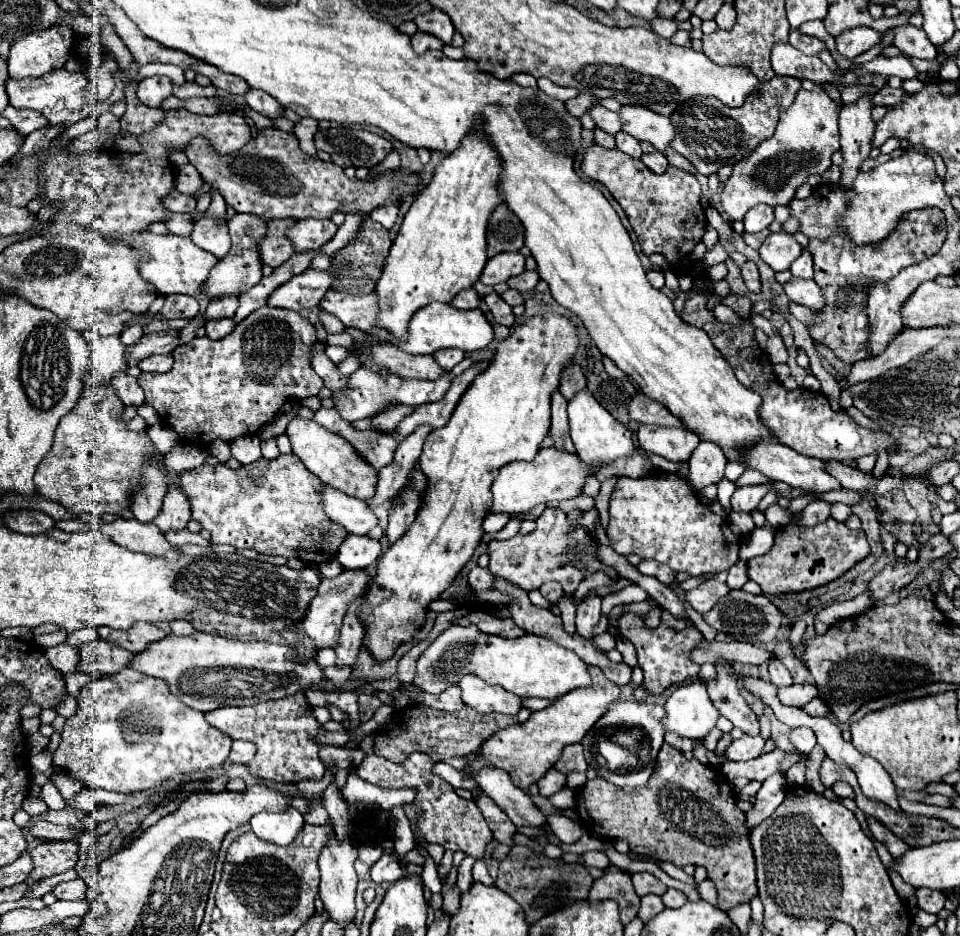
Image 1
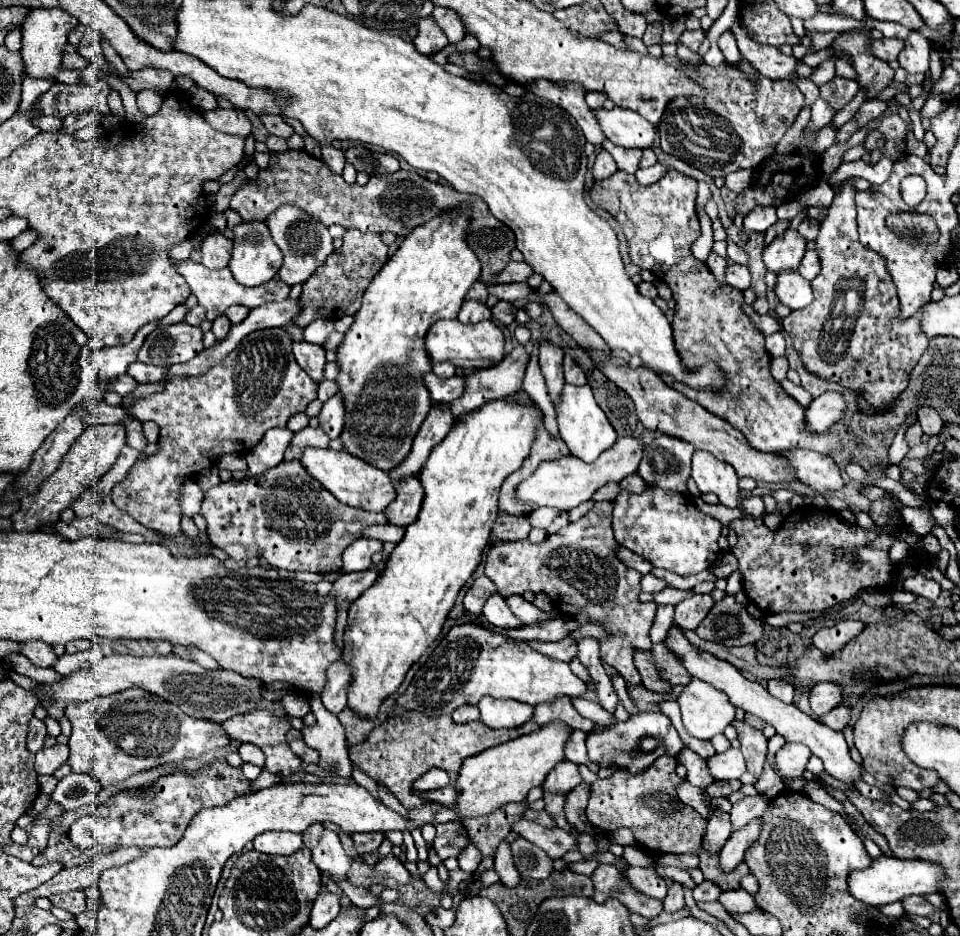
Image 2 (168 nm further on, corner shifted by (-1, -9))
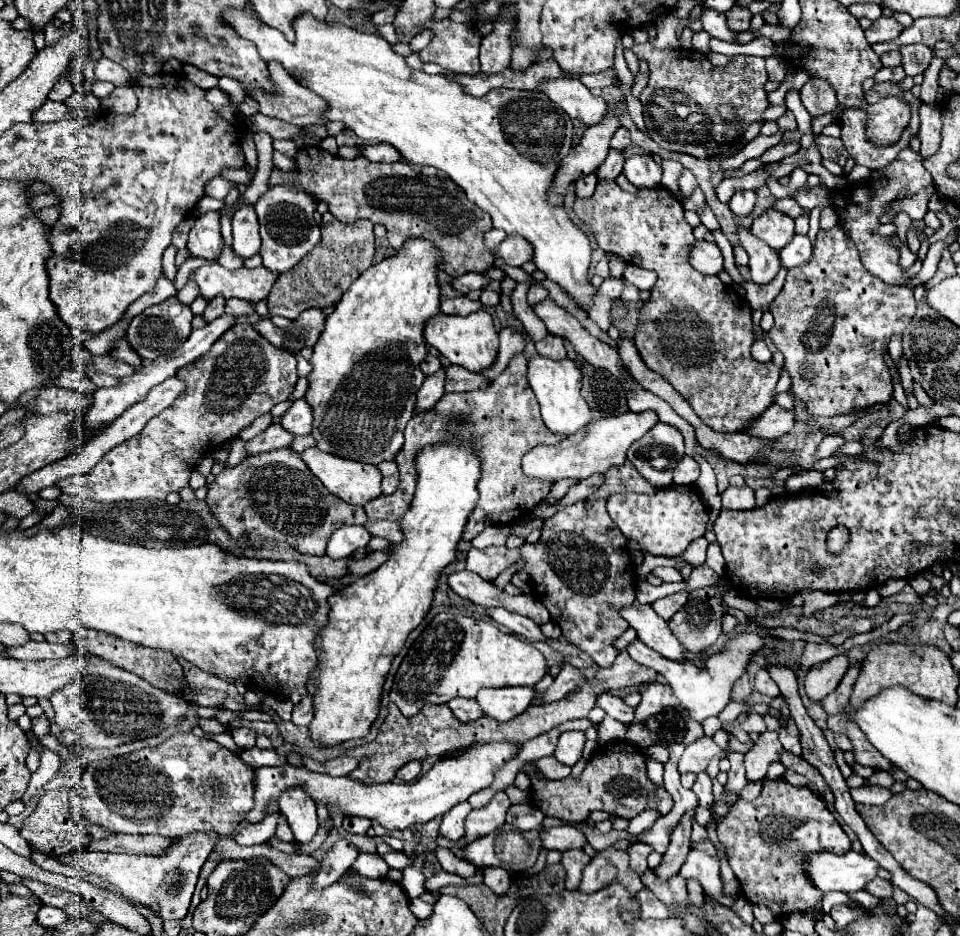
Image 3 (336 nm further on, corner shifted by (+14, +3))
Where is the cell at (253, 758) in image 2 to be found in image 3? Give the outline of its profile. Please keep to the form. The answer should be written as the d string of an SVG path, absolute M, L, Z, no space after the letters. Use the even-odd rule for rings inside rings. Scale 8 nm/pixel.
M247 727L233 729L231 735L233 735L239 749L251 749L255 745L255 737L257 737L257 733L253 729L247 729Z

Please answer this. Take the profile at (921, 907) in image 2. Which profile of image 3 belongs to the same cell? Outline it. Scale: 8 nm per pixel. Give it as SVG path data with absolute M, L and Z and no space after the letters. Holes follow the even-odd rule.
M875 877L873 881L869 881L869 887L865 887L865 891L867 893L871 893L871 895L875 895L875 897L891 897L891 893L893 893L893 885L889 883L889 881L885 881L885 879L881 879L881 877Z

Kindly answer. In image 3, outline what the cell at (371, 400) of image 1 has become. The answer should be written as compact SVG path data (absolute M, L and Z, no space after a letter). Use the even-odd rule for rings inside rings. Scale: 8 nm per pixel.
M299 399L281 415L279 423L293 435L309 435L313 423L313 411L305 399Z

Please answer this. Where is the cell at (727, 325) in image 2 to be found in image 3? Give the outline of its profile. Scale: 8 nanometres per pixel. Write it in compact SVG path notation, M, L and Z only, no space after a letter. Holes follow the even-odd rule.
M599 181L595 195L589 199L577 199L573 211L591 229L603 251L621 257L625 263L657 273L657 283L651 289L649 301L641 307L641 317L635 331L635 345L645 365L665 377L713 431L735 433L761 415L773 403L773 389L781 377L781 367L773 361L759 363L751 357L749 349L755 337L751 307L745 297L737 293L735 301L733 287L725 287L719 277L703 275L689 265L689 249L693 247L695 237L693 227L685 223L683 205L679 199L665 187L641 189L637 195L631 195L625 193L615 181Z

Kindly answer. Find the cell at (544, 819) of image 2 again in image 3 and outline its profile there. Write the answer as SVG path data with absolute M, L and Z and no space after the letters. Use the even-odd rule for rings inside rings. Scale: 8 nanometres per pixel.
M497 791L485 807L473 809L467 815L467 819L465 819L465 837L469 841L475 841L475 839L479 839L483 835L489 835L495 829L499 829L503 825L503 817L505 817L509 807L511 807L511 801L505 795L505 791Z

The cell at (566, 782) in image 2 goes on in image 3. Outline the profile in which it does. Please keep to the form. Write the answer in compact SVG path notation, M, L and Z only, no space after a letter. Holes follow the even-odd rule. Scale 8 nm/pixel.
M565 731L565 733L561 733L559 745L555 749L557 761L561 761L563 765L573 767L581 759L585 741L587 741L587 737L585 737L583 731Z

